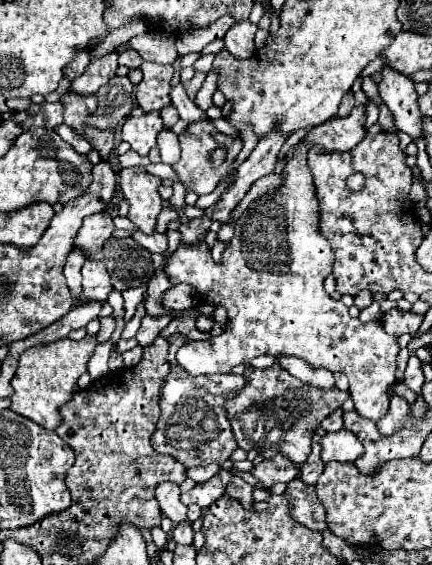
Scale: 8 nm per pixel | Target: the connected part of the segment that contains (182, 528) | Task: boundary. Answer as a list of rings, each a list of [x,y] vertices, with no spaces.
[[[181,522],[173,528],[171,532],[171,538],[177,542],[177,544],[191,544],[193,542],[193,528],[191,528],[191,522]]]

